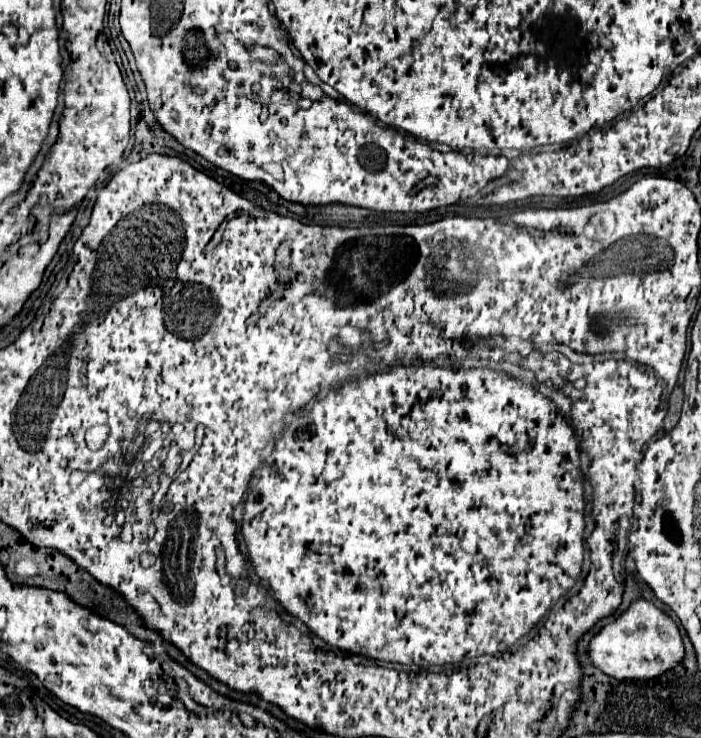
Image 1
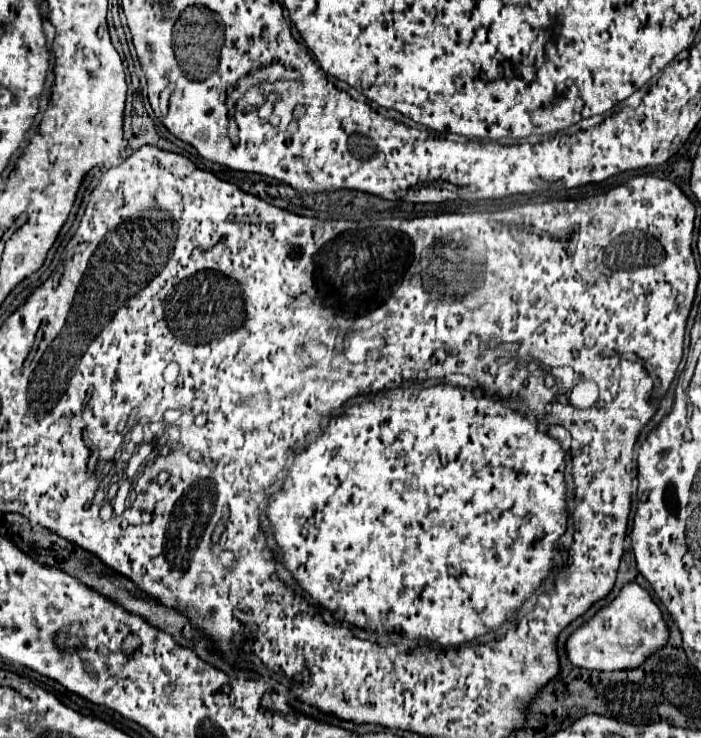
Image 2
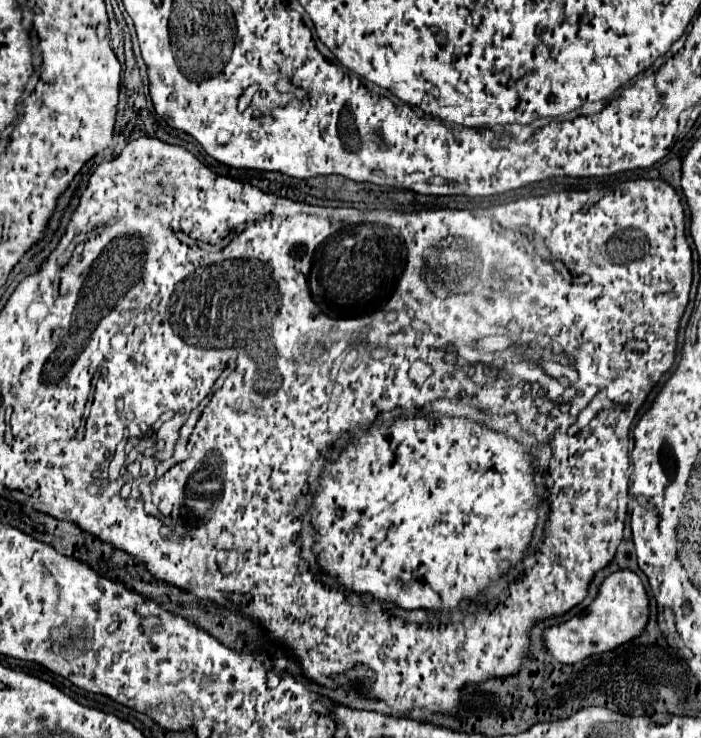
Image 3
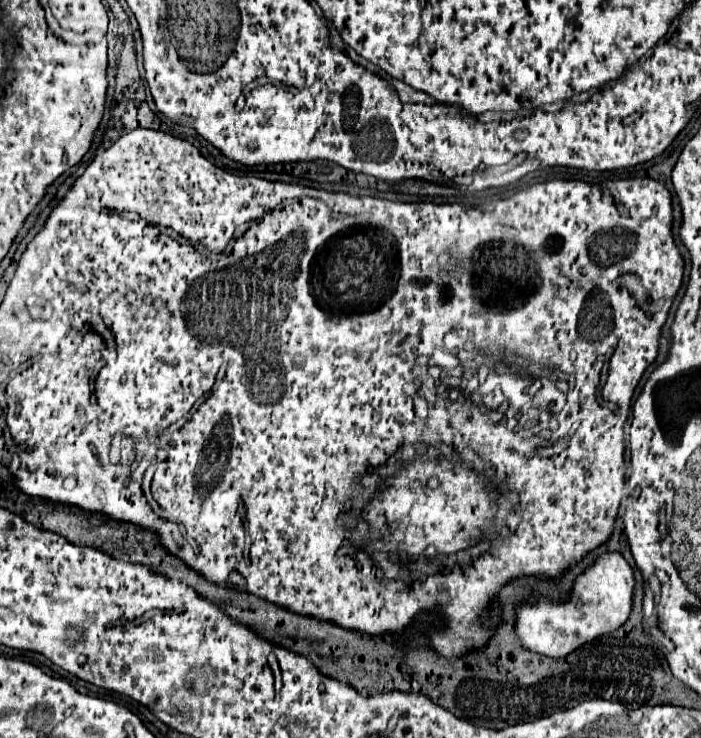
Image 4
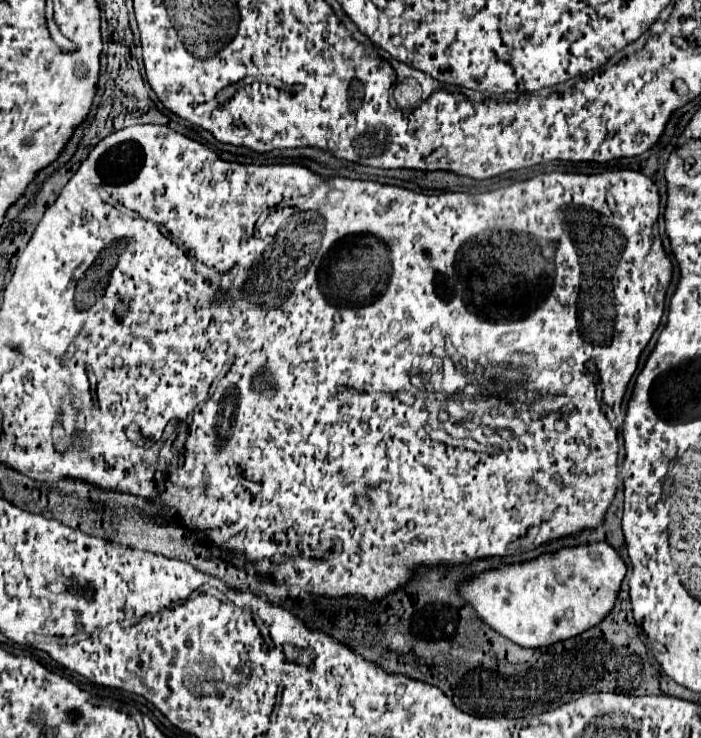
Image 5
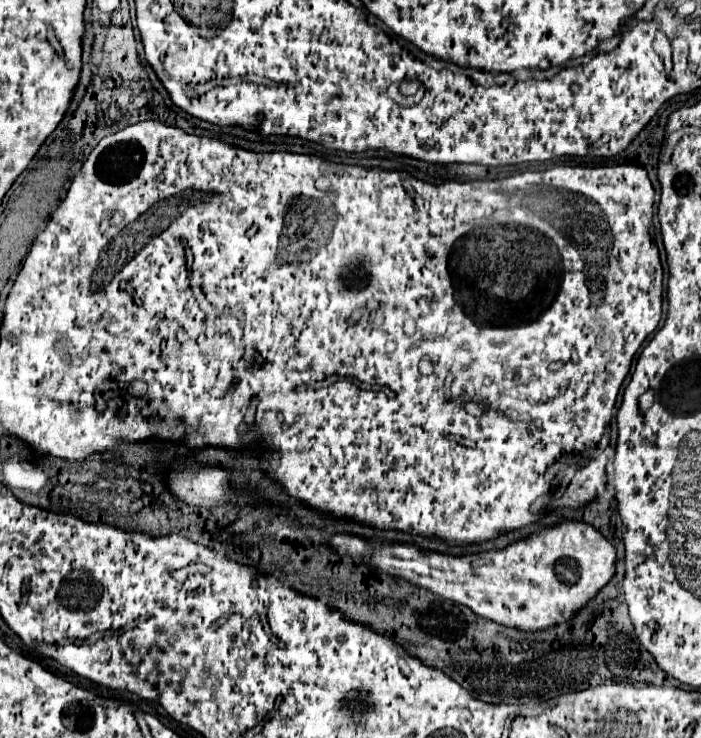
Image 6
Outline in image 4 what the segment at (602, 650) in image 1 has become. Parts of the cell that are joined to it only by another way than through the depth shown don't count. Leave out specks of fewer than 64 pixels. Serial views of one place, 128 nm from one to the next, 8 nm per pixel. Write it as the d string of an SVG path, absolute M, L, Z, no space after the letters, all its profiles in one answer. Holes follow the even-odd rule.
M604 552L580 576L576 576L570 598L540 598L538 602L518 604L514 610L516 636L530 652L550 658L566 656L584 642L620 628L628 620L632 608L632 592L634 574L630 564L620 552Z

